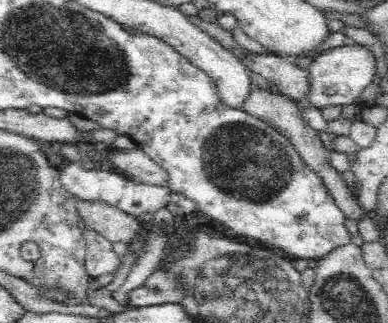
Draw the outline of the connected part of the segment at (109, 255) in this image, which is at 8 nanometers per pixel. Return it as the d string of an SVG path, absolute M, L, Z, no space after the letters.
M84 229L83 237L87 241L84 266L88 275L97 278L105 273L115 273L119 257L113 251L111 241L89 229Z

